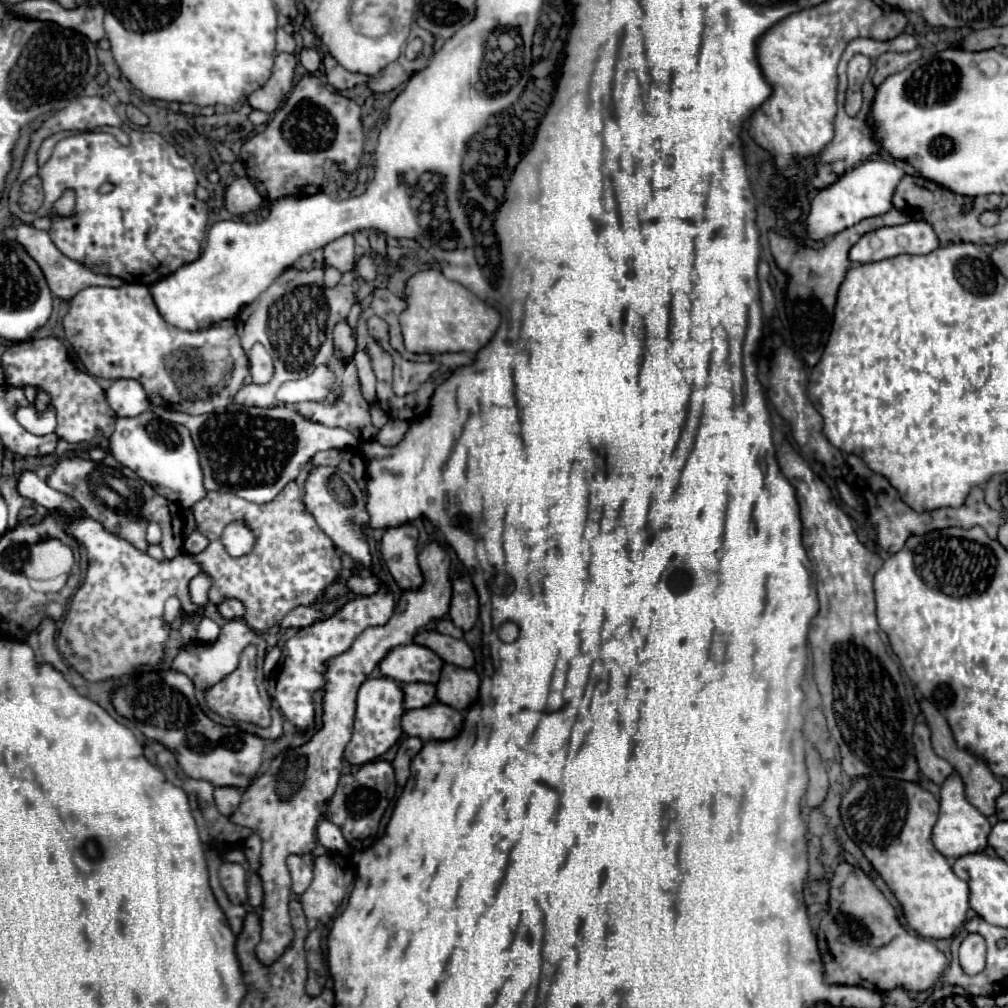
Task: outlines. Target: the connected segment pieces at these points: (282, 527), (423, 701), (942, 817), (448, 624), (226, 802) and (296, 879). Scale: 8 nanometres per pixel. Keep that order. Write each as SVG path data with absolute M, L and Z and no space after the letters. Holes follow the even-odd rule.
M290 482L280 492L280 496L276 496L272 502L266 502L266 504L248 502L232 492L210 492L204 500L200 500L200 504L196 504L196 508L192 508L192 512L194 512L196 528L210 538L210 546L202 554L196 556L196 560L200 562L200 566L206 572L206 576L210 576L214 582L208 592L210 600L214 604L220 604L228 598L238 598L240 602L244 602L244 606L246 606L244 618L252 626L252 630L268 630L268 628L272 628L272 624L278 624L288 612L292 612L296 606L312 606L312 604L322 602L326 588L342 576L342 562L336 552L336 546L318 528L316 520L306 510L298 482ZM240 518L244 518L246 524L256 532L258 542L256 542L256 548L252 554L242 556L242 558L230 558L222 548L220 534L212 532L212 526L226 526Z
M402 684L404 688L404 708L416 710L436 702L436 686L432 684Z
M956 774L948 776L940 786L940 812L932 830L932 844L936 846L936 850L946 858L964 856L968 852L980 852L988 846L988 840L986 840L988 832L990 832L990 822L982 812L978 812L964 798L964 784L960 776Z
M442 618L442 620L438 622L436 630L438 630L440 634L448 634L448 636L452 636L452 638L462 638L462 636L464 636L464 632L462 632L460 628L456 628L450 618Z
M216 788L214 790L214 800L216 800L216 808L220 810L222 816L230 818L232 812L238 808L242 798L242 792L236 792L236 788Z
M290 856L288 858L288 868L290 868L290 876L292 876L292 892L296 896L300 896L312 882L312 866L308 866L308 862L302 856Z

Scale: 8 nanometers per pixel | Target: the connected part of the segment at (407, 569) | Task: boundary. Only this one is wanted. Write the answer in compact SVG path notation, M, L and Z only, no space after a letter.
M400 524L388 528L382 536L382 558L394 576L400 590L418 590L424 582L418 566L418 530L414 524Z

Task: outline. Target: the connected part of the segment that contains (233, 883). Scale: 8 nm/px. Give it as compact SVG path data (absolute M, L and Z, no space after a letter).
M222 864L220 868L220 884L226 890L232 904L246 904L246 872L240 864Z

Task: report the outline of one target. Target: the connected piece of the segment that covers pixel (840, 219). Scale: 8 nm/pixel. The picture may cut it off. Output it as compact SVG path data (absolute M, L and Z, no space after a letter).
M866 160L864 164L846 172L832 186L820 190L816 194L816 216L806 216L802 222L804 236L812 240L824 240L858 224L864 218L886 214L892 208L892 194L902 180L904 170L888 160Z

